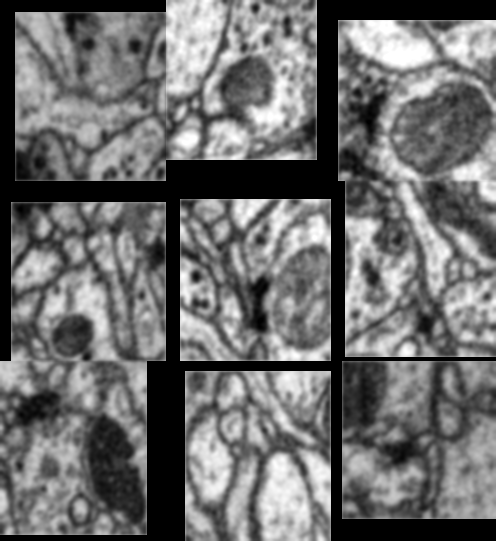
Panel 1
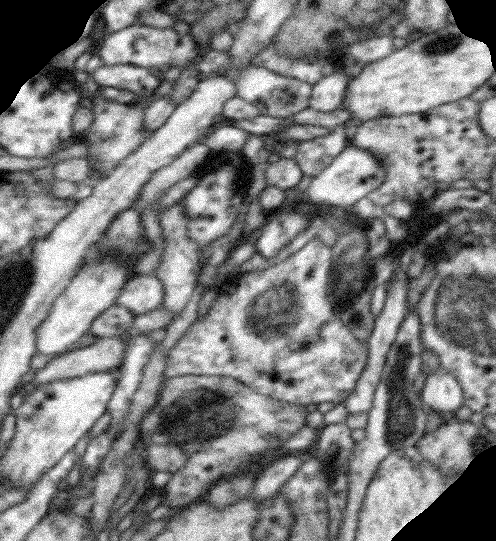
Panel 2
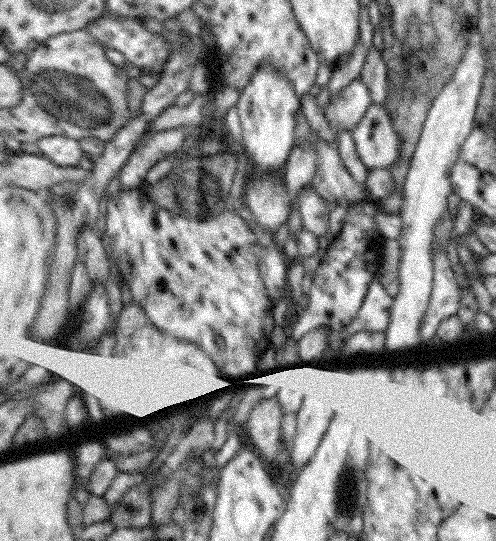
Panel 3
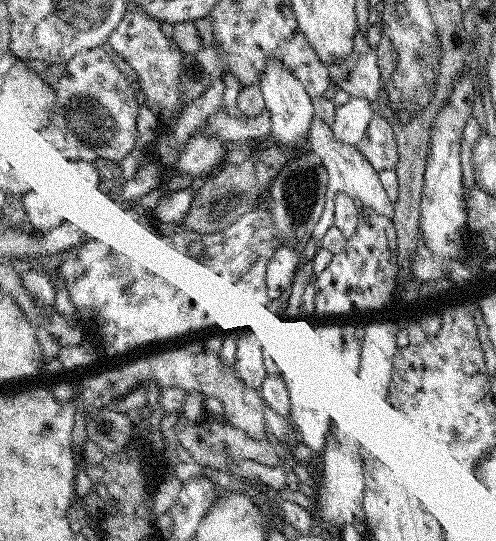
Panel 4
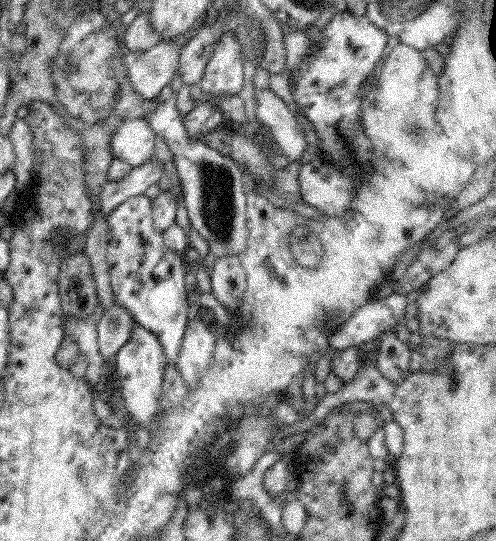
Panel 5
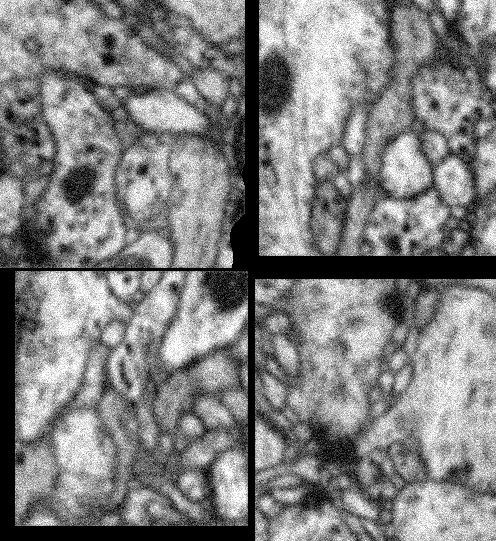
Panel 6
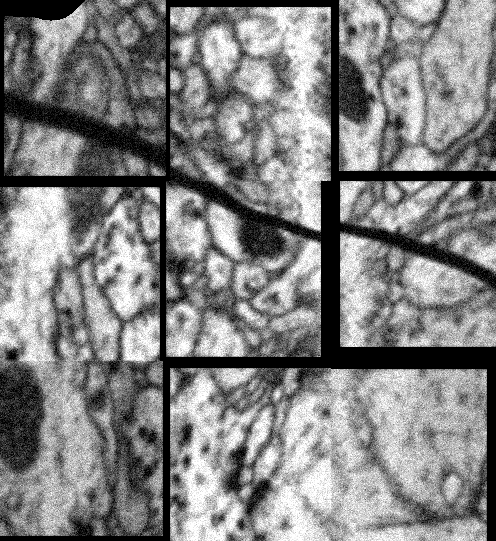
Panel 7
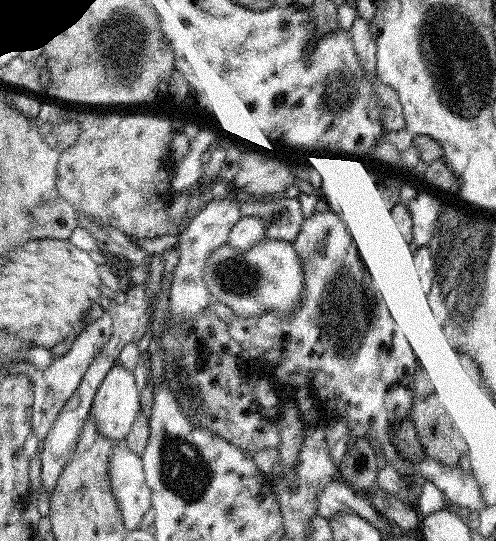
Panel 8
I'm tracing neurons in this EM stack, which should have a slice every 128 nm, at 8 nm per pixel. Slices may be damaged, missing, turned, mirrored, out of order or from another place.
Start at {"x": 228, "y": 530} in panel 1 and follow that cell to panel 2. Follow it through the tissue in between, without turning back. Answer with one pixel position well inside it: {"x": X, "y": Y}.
{"x": 103, "y": 355}

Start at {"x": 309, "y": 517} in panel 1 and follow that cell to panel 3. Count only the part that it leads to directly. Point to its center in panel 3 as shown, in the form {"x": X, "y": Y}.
{"x": 246, "y": 501}

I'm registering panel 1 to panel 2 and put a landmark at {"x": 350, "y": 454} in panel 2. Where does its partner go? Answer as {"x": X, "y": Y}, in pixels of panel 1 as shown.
{"x": 470, "y": 299}

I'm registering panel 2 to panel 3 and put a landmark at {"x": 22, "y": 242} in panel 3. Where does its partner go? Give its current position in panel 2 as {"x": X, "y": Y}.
{"x": 400, "y": 472}

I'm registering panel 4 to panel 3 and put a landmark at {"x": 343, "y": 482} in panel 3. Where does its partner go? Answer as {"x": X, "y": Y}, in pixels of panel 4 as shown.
{"x": 349, "y": 482}

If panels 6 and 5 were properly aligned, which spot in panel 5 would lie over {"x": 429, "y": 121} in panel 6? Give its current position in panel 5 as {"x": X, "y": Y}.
{"x": 151, "y": 410}

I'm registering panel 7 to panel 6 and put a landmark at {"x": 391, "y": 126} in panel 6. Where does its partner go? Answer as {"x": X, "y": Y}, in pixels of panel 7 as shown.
{"x": 132, "y": 393}

